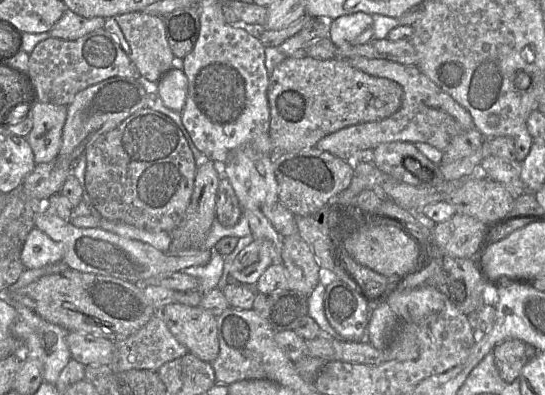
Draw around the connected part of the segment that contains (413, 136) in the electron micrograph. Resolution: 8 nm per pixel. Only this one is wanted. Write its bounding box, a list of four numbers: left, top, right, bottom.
[316,56,475,160]

